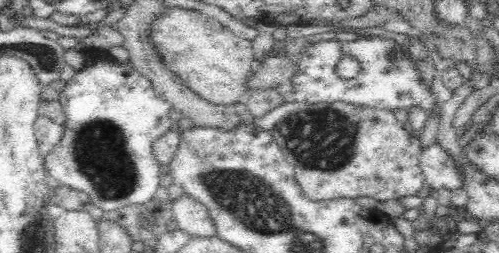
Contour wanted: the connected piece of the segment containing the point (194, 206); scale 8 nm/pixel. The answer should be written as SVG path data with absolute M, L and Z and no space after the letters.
M185 192L171 203L171 212L173 213L173 220L178 223L178 230L187 232L190 236L192 235L216 235L215 226L209 217L207 208L194 197L186 194Z

